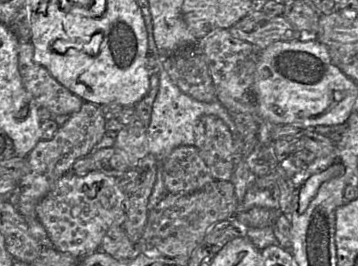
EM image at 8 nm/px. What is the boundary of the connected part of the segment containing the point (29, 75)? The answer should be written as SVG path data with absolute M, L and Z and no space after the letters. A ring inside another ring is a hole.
M31 41L20 44L18 68L23 85L37 108L44 107L53 115L67 116L81 109L84 101L34 61L34 46Z

